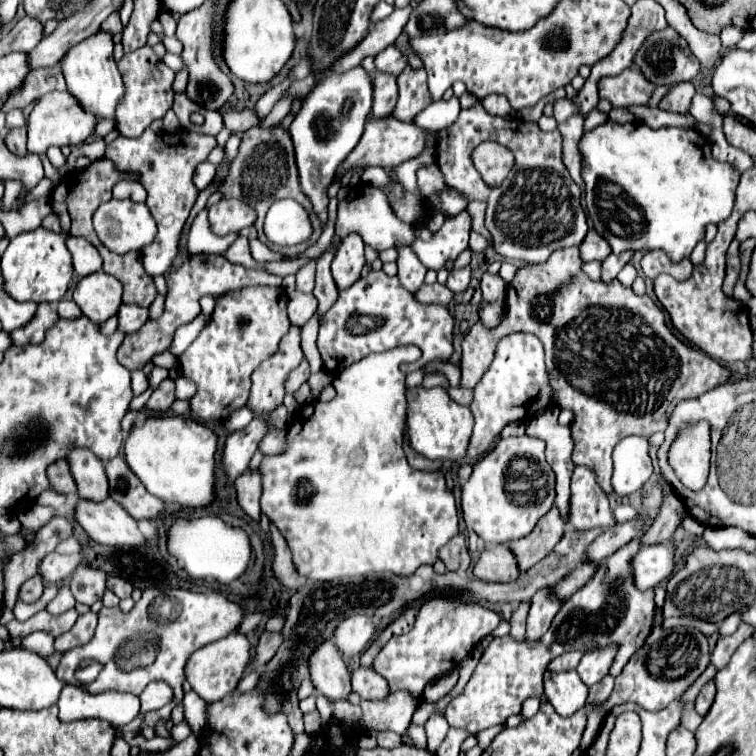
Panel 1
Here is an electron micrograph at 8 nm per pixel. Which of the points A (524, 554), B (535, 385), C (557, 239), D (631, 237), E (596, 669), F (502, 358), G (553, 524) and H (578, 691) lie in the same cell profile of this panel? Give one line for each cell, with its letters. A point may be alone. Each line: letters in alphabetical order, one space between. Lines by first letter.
A G
B F
C
D
E
H

